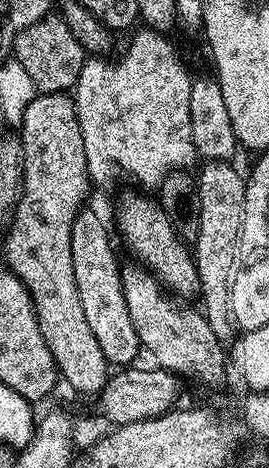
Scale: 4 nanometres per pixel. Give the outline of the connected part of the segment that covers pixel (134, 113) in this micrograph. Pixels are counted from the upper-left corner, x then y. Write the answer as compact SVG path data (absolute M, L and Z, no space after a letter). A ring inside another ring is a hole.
M147 27L141 28L141 30L141 33L133 32L131 34L133 37L132 42L128 45L128 50L117 61L104 61L108 59L100 55L85 60L82 71L76 80L74 100L76 103L76 114L78 115L78 127L82 127L82 143L86 147L86 167L88 168L88 175L93 186L108 185L120 172L124 172L126 176L133 177L140 185L158 187L168 173L176 170L187 170L190 167L188 165L198 161L198 154L192 142L192 132L190 131L190 87L194 80L193 74L188 74L188 69L184 66L184 61L180 58L180 53L176 50L175 43L168 38L171 36Z

